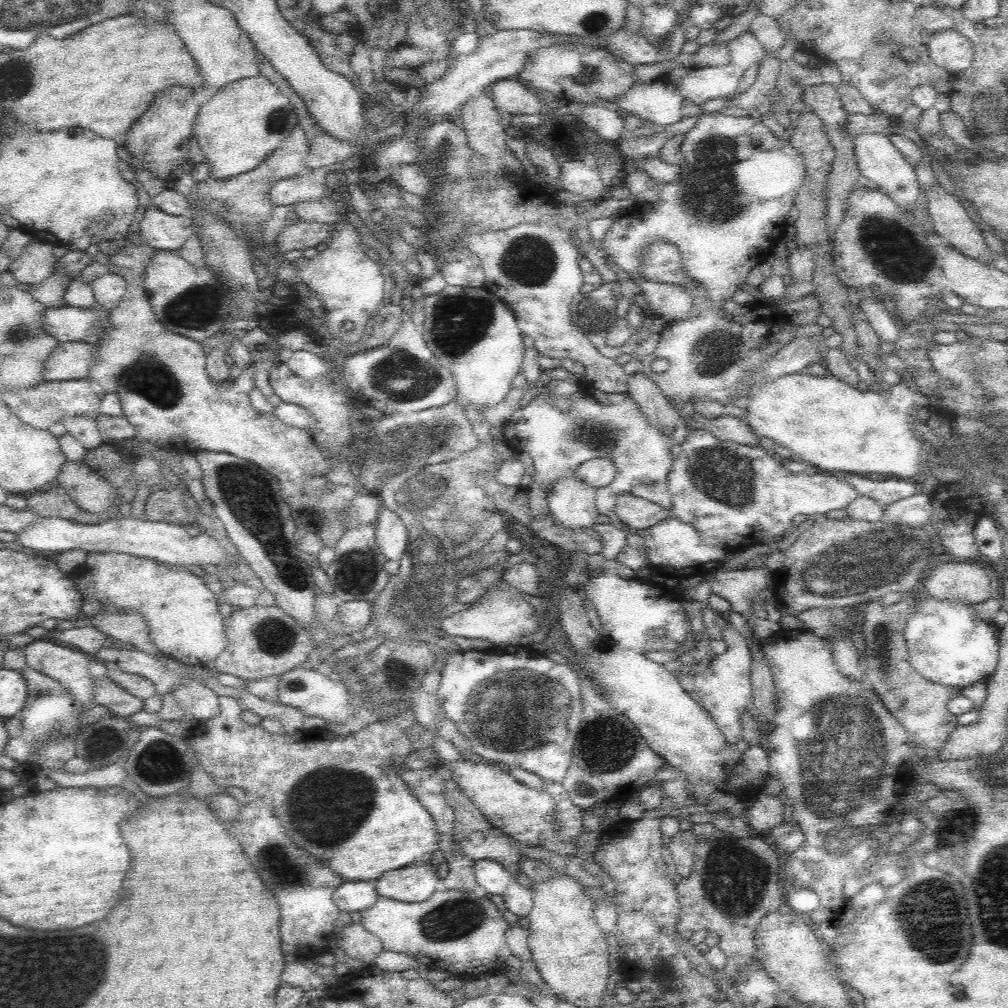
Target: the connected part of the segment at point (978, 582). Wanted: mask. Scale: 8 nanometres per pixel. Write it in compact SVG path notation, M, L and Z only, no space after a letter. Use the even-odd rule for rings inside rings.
M944 562L924 580L929 596L962 603L985 602L997 593L996 584L988 578L978 562Z

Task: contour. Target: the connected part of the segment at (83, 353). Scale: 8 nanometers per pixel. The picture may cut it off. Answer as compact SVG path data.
M91 341L58 342L44 362L42 380L80 380L88 378L96 347Z

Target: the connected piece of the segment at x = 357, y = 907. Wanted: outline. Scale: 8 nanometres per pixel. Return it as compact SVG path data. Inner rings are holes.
M344 880L332 895L332 899L342 912L360 912L370 908L378 893L376 890L377 880L370 882L354 882Z

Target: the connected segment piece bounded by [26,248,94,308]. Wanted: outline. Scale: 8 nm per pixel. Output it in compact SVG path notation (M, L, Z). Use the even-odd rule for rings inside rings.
M68 248L66 255L56 261L54 272L48 278L44 278L40 284L30 284L26 288L46 308L61 307L65 304L64 294L70 284L77 284L80 272L93 262L91 254Z

